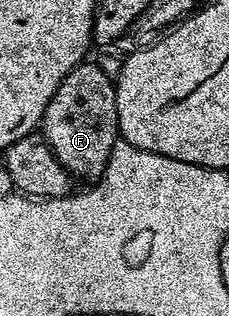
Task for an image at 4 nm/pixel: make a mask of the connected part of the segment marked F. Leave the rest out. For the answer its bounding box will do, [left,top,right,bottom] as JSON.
[41,62,120,182]

